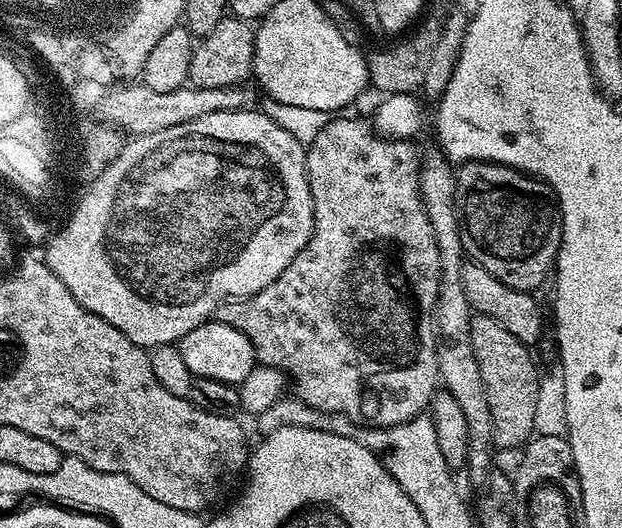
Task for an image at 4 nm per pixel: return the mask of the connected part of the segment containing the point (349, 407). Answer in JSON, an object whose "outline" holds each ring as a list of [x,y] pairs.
{"outline":[[[332,117],[317,138],[306,147],[307,151],[307,179],[309,192],[313,196],[313,220],[315,227],[311,238],[301,248],[301,252],[261,292],[251,294],[247,298],[238,300],[224,300],[215,309],[213,318],[216,322],[224,322],[241,332],[253,344],[255,361],[261,366],[277,368],[289,379],[289,386],[293,389],[294,397],[299,398],[309,408],[320,410],[332,416],[340,414],[351,422],[356,422],[359,428],[378,428],[381,426],[396,426],[405,424],[409,420],[420,417],[430,407],[431,397],[435,395],[439,382],[437,368],[437,352],[435,351],[435,331],[433,319],[435,317],[435,301],[439,291],[439,253],[437,244],[433,240],[433,228],[429,224],[429,216],[423,207],[419,195],[419,168],[421,165],[420,151],[411,147],[412,143],[397,138],[383,138],[376,134],[375,127],[370,121],[362,122],[359,118]]]}

